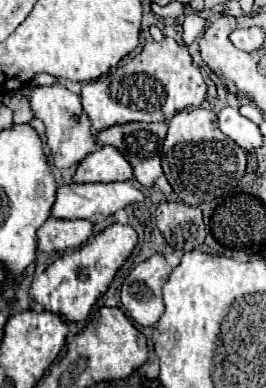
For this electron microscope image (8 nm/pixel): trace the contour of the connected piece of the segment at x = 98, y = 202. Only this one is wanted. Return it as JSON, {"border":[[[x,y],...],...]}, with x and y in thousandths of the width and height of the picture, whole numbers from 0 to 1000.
{"border":[[[485,466],[462,472],[237,472],[214,487],[214,508],[207,523],[192,534],[192,559],[199,564],[350,564],[350,559],[410,559],[425,554],[440,539],[462,539],[492,523],[538,518],[538,497]]]}

